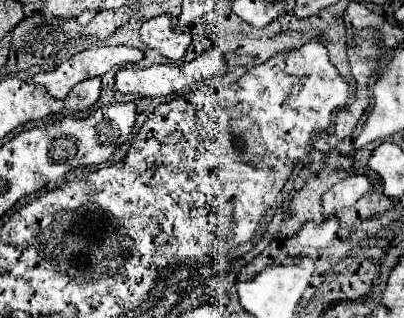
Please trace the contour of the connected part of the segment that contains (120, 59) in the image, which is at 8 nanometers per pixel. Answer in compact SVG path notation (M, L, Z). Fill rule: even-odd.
M105 46L105 48L91 48L91 50L83 50L75 56L71 56L69 60L65 60L63 64L59 64L59 68L51 70L51 72L39 72L33 76L33 82L43 86L53 98L57 100L65 100L67 94L73 90L75 84L87 80L87 78L97 78L107 74L111 68L115 66L127 66L127 64L135 64L143 60L143 52L137 48L127 48L127 46Z

